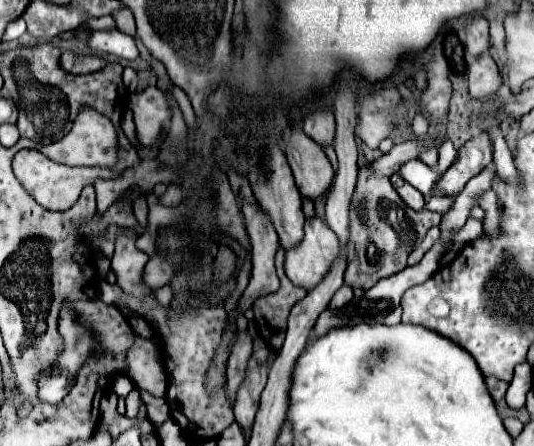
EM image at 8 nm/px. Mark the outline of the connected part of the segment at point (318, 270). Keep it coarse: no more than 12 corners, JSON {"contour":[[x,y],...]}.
{"contour":[[324,219],[306,221],[304,239],[286,253],[286,275],[312,289],[336,253]]}

